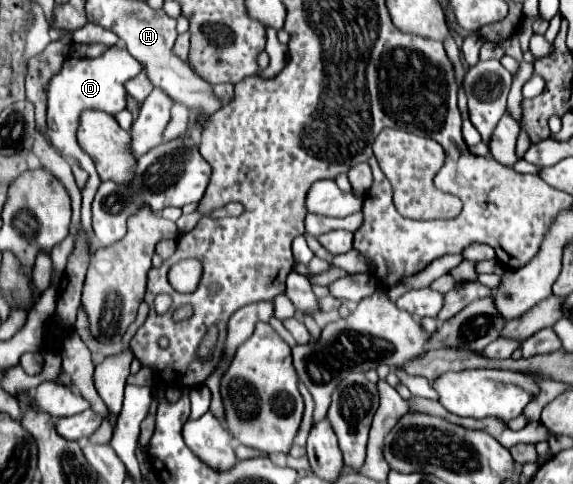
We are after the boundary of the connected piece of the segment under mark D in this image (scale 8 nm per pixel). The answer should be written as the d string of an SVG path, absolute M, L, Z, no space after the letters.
M121 45L109 49L105 55L97 57L97 59L67 59L61 73L55 75L49 83L49 103L47 103L47 139L49 143L67 159L75 161L83 171L87 171L89 179L86 186L81 190L81 224L87 233L91 254L94 254L95 246L94 233L91 224L91 203L95 193L101 183L96 172L95 164L91 161L91 157L83 151L83 147L77 141L77 127L79 127L79 119L81 113L87 109L95 109L95 111L103 111L107 115L117 115L119 111L125 109L125 89L123 83L133 79L135 75L139 75L141 71L141 63L137 63L137 59L133 59L129 55L129 51Z

